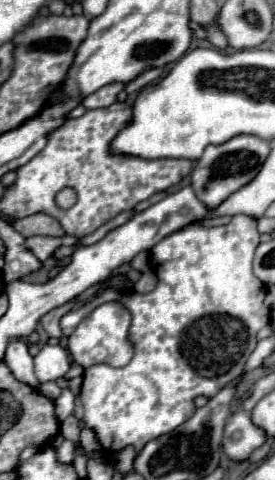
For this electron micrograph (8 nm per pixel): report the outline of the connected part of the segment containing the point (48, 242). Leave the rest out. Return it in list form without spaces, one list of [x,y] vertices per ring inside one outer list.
[[[38,235],[38,237],[28,237],[28,239],[26,239],[26,247],[28,247],[40,261],[44,261],[44,257],[52,255],[60,245],[62,245],[62,243],[60,243],[58,237]]]

